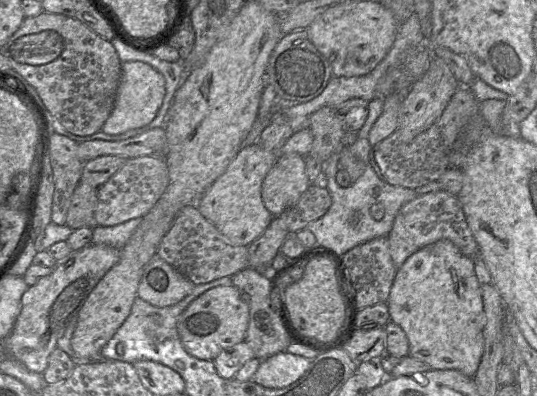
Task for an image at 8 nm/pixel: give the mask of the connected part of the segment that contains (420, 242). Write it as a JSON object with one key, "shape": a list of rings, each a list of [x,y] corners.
{"shape":[[[445,191],[419,195],[404,204],[395,217],[388,240],[389,252],[397,269],[412,254],[440,240],[449,240],[462,254],[471,259],[480,255],[478,244],[467,224],[458,197]]]}

